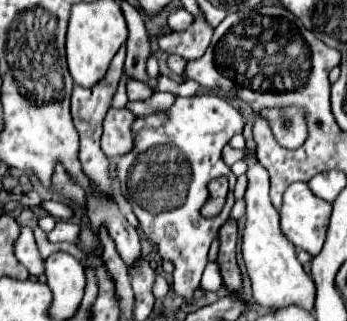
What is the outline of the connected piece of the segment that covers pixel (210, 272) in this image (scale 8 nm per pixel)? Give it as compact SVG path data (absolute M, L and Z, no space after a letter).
M208 262L201 278L200 287L207 291L217 291L223 285L218 264L216 262Z

